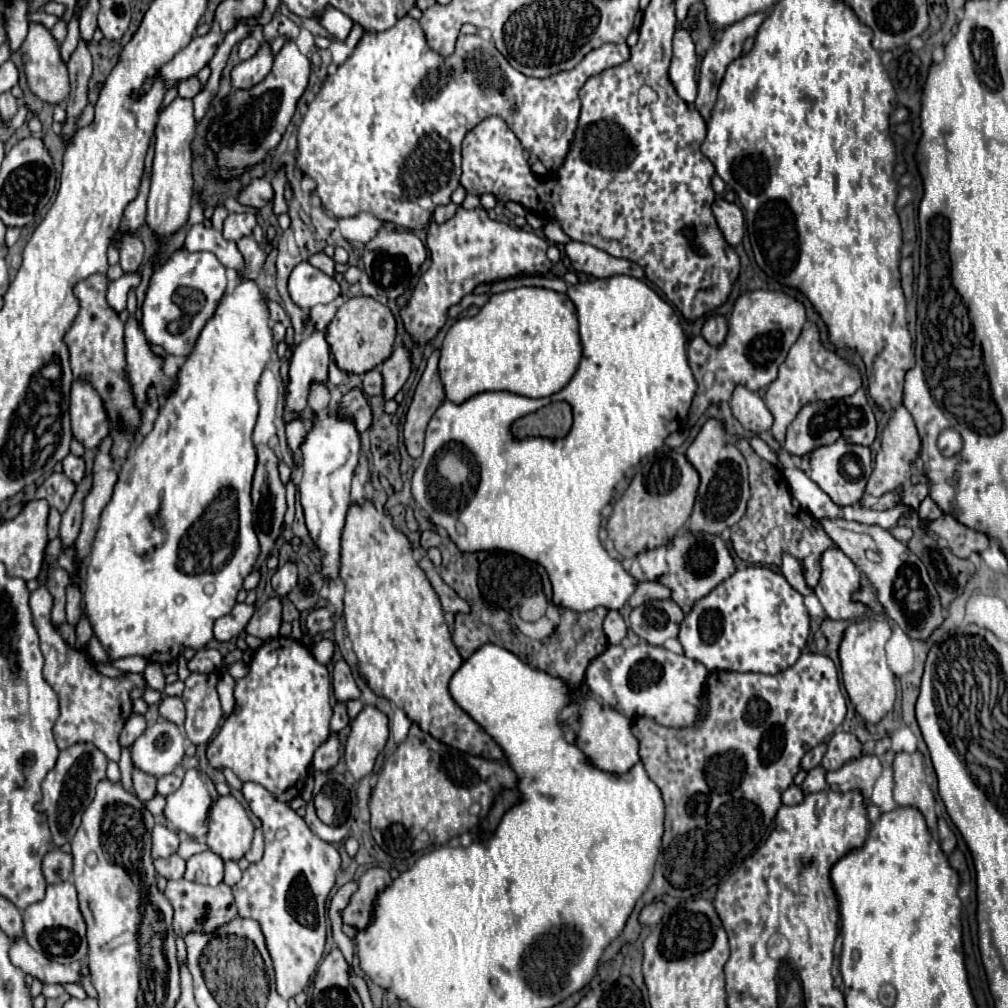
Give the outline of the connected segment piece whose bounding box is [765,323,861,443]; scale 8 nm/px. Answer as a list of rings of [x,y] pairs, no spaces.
[[[807,323],[799,339],[793,343],[787,359],[781,363],[777,379],[767,387],[767,393],[765,393],[765,405],[775,417],[771,427],[773,437],[779,443],[785,441],[785,431],[803,405],[819,399],[841,399],[841,397],[853,395],[859,387],[861,387],[859,371],[851,363],[835,355],[833,351],[827,351],[819,341],[817,327],[813,323]]]

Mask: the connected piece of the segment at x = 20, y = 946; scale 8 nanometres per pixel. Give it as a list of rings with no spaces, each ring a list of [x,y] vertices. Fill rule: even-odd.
[[[19,937],[11,945],[11,963],[25,971],[27,975],[39,979],[41,983],[77,983],[81,985],[81,975],[89,975],[89,967],[83,961],[77,963],[53,963],[51,959],[45,959],[45,955],[37,955],[29,943]]]

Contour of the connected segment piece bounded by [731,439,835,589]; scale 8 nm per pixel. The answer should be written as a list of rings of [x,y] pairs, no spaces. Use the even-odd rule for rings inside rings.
[[[741,439],[737,443],[741,453],[745,455],[749,463],[749,483],[751,483],[751,499],[747,503],[747,511],[741,521],[737,521],[731,527],[731,543],[735,553],[753,565],[781,565],[781,553],[787,551],[805,569],[805,581],[813,589],[819,583],[821,577],[821,551],[827,551],[829,547],[835,547],[835,543],[829,539],[829,535],[823,531],[823,537],[817,529],[817,525],[803,525],[799,521],[799,513],[791,505],[789,497],[789,485],[783,477],[781,469],[775,465],[765,463],[761,457],[755,455],[749,441]]]

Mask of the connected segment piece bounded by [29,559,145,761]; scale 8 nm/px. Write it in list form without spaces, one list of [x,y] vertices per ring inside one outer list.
[[[45,559],[43,569],[37,577],[39,589],[35,589],[31,593],[29,605],[31,605],[31,613],[33,613],[33,623],[41,637],[41,651],[45,657],[43,675],[45,675],[47,683],[57,691],[59,703],[61,703],[61,715],[53,729],[57,747],[67,749],[69,745],[73,745],[77,741],[91,741],[91,743],[95,743],[97,749],[101,749],[107,755],[107,759],[119,761],[119,751],[121,751],[119,733],[121,733],[125,721],[129,719],[129,715],[133,713],[129,693],[135,687],[135,683],[145,683],[143,673],[125,673],[123,677],[115,677],[115,679],[105,677],[95,669],[95,665],[87,657],[85,649],[75,649],[65,643],[61,633],[51,623],[53,597],[47,589],[49,569],[51,567]]]

